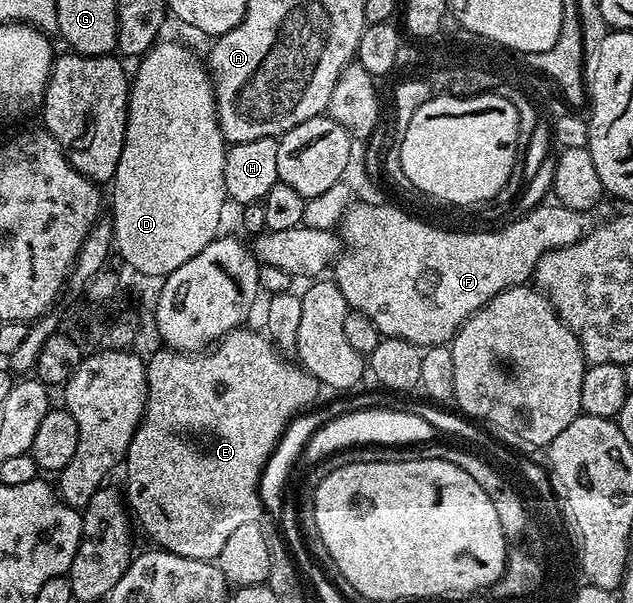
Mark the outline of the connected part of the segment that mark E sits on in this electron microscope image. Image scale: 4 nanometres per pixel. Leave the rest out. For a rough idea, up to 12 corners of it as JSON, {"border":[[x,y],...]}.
{"border":[[244,326],[146,361],[125,499],[218,561],[321,385]]}

